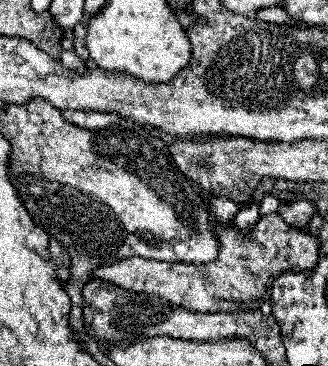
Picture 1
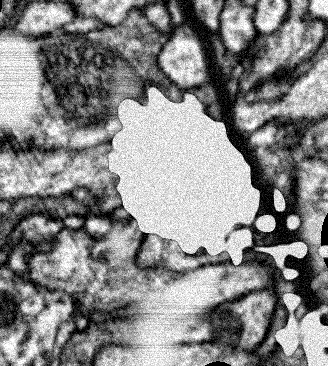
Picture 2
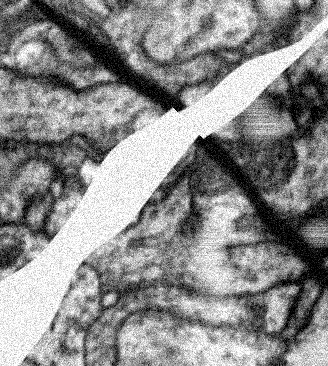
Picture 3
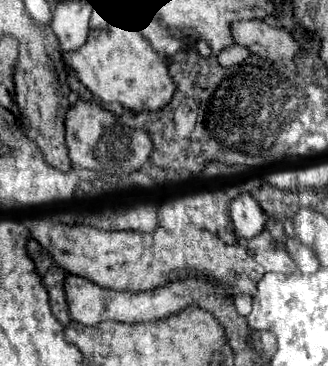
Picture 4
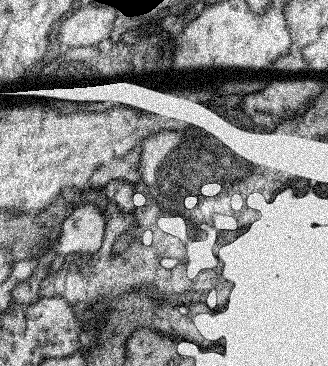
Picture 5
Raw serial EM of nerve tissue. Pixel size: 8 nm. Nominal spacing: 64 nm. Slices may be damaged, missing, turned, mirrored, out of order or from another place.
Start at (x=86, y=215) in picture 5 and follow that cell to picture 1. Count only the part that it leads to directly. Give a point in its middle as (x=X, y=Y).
(x=248, y=217)

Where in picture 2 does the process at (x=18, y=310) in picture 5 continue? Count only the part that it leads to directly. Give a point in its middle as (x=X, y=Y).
(x=24, y=327)

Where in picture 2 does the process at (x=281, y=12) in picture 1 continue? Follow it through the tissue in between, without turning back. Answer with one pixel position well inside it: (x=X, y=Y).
(x=80, y=25)

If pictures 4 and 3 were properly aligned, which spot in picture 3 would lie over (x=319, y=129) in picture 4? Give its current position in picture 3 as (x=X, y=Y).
(x=28, y=36)

